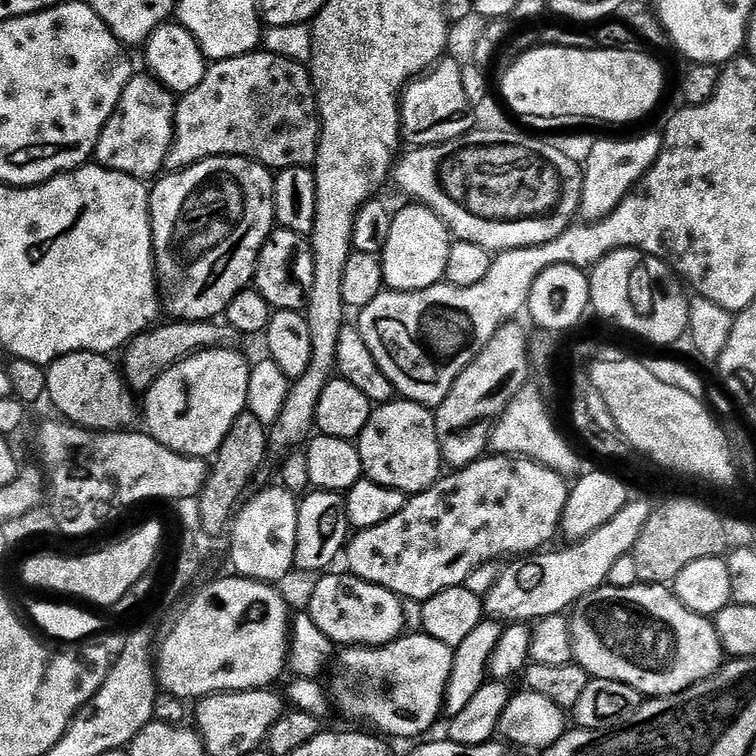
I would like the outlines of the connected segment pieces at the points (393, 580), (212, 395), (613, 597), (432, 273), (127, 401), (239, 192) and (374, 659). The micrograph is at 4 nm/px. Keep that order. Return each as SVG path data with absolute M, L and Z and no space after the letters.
M503 454L485 455L483 458L473 462L473 464L468 464L464 468L452 470L447 474L441 475L440 479L435 484L431 484L426 491L409 495L404 501L404 508L398 510L398 514L394 514L394 518L390 518L373 528L359 529L346 545L346 560L348 556L347 571L366 582L377 584L386 590L390 590L395 596L399 596L408 602L411 602L411 600L423 602L447 588L461 587L464 579L470 574L474 574L474 570L478 570L483 564L503 561L503 556L508 556L507 558L523 558L529 554L535 554L547 549L551 545L548 543L555 536L558 536L558 533L561 531L563 511L566 510L570 484L569 481L566 482L564 480L567 479L561 473L555 472L553 468L547 468L544 464L539 464L536 460L530 460L522 456L505 456Z
M230 346L208 348L187 356L184 360L166 370L146 389L145 400L142 400L142 420L145 420L146 431L162 446L180 452L184 456L212 458L217 455L223 440L234 425L235 419L248 407L248 387L250 386L250 360L240 352L234 352Z
M635 584L629 588L595 588L590 594L586 594L578 603L573 604L568 616L568 625L570 626L570 638L572 639L572 654L575 663L580 664L588 672L589 677L597 680L617 680L618 682L626 682L626 686L634 686L634 690L638 690L641 697L655 698L657 696L669 696L670 694L678 694L682 690L686 690L691 684L702 682L706 678L710 678L710 674L714 674L725 663L726 653L722 642L716 633L715 623L709 617L694 614L682 601L680 601L671 587L663 584Z
M415 202L409 208L398 211L392 217L390 238L386 238L386 246L382 253L384 262L384 287L393 292L417 292L444 280L446 258L450 258L450 250L454 237L448 228L430 209Z
M71 352L69 356L58 358L54 363L47 365L48 395L47 399L57 408L59 415L69 424L76 425L90 432L119 432L133 427L138 420L138 400L131 396L129 385L123 371L111 364L107 355L98 352Z
M211 156L194 166L184 168L180 172L169 172L161 175L151 185L148 198L148 213L152 219L152 249L156 255L156 270L162 283L166 302L172 306L172 316L178 320L210 320L223 317L224 311L234 302L238 293L253 283L256 274L256 257L262 246L268 241L268 235L274 231L276 211L274 210L274 176L263 164L255 160L247 160L244 156Z
M423 634L408 635L401 635L400 639L391 640L380 648L345 647L341 651L344 653L335 657L334 667L331 669L330 696L335 707L336 704L340 707L340 712L346 719L357 720L360 723L357 725L373 724L377 728L373 729L385 737L420 736L435 726L436 719L441 719L444 710L444 691L452 673L453 649Z

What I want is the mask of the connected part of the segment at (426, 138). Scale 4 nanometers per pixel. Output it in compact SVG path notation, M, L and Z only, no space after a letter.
M449 58L441 59L411 81L402 93L400 130L403 143L412 148L425 148L465 136L474 128L472 112L474 106L466 98L462 86L462 64Z

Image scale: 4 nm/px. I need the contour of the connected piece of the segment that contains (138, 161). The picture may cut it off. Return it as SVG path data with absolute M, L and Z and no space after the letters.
M150 74L143 75L133 75L126 90L122 90L122 98L98 138L94 160L101 168L148 182L159 177L164 167L164 159L172 145L172 131L176 129L178 100Z

